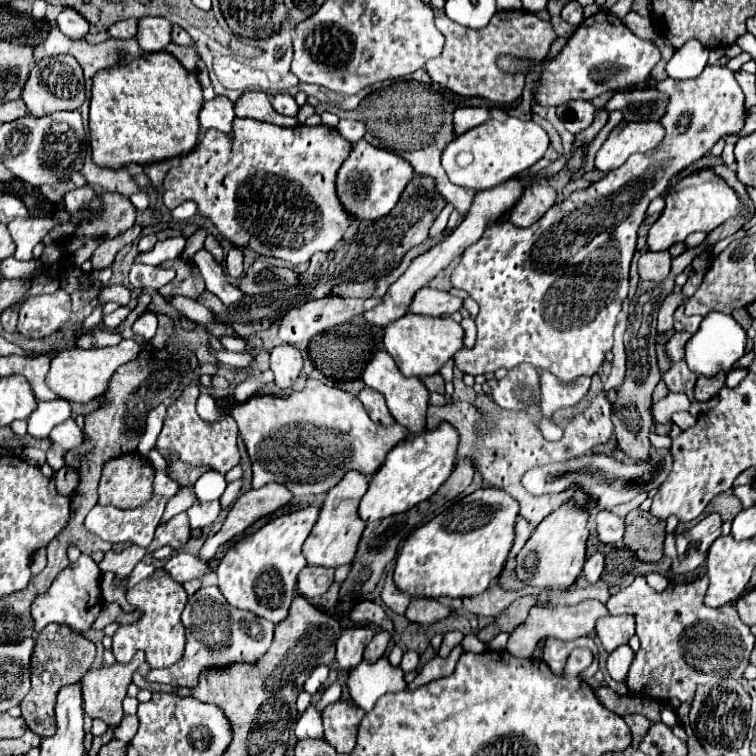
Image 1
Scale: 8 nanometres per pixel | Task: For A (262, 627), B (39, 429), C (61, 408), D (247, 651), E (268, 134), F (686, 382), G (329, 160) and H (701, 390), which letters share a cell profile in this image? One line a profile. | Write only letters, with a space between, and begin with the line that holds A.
A D
B C
E G
F
H

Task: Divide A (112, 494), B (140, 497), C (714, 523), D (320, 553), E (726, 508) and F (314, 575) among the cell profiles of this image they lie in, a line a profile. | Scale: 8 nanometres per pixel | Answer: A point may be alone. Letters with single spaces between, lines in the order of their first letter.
A B
C
D
E
F

